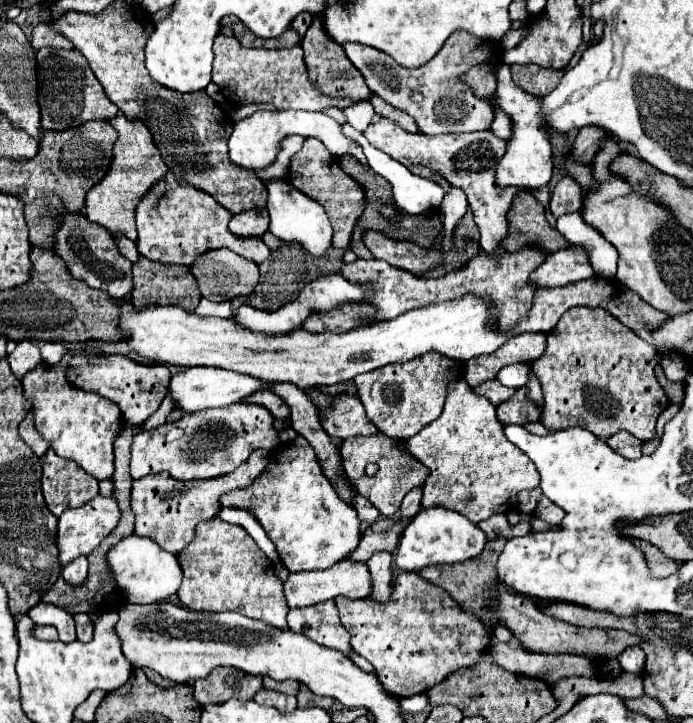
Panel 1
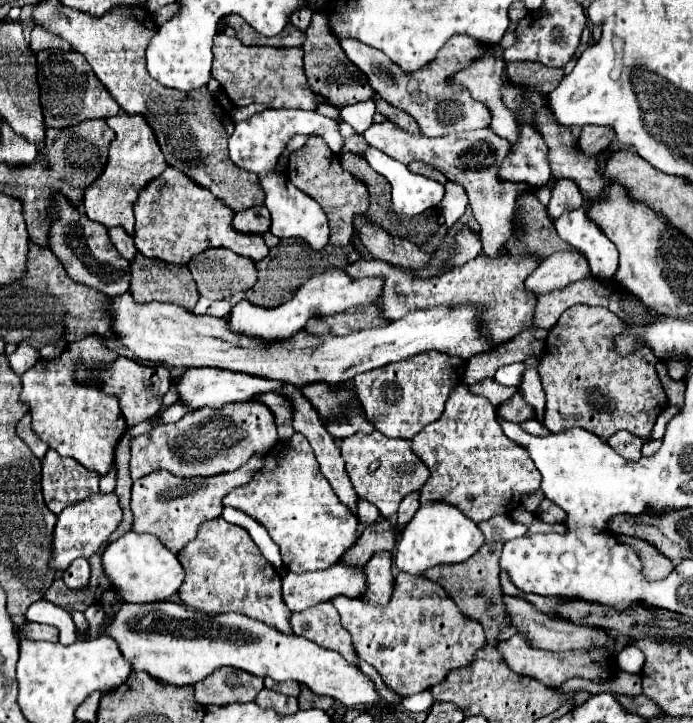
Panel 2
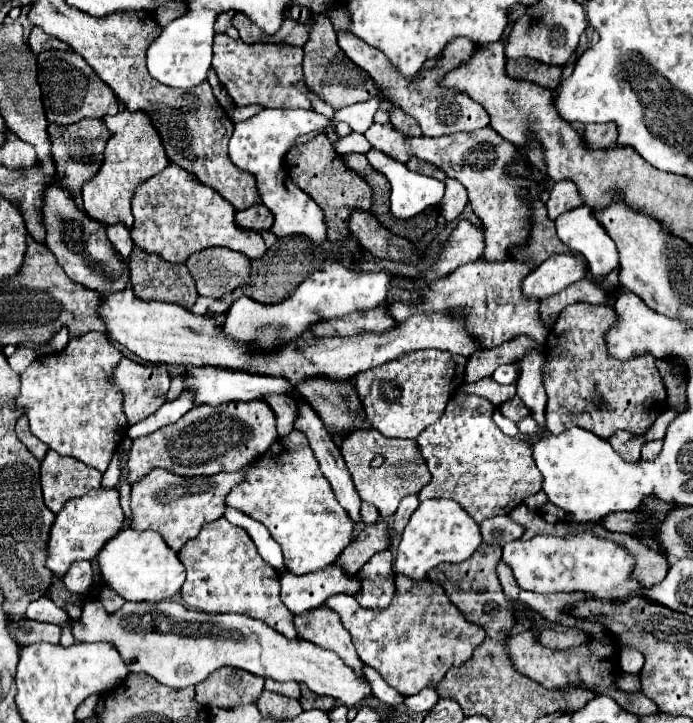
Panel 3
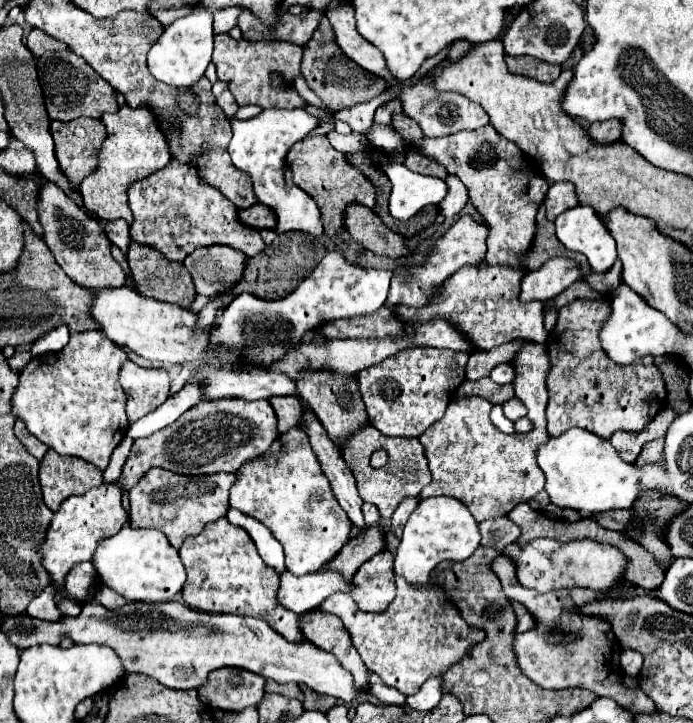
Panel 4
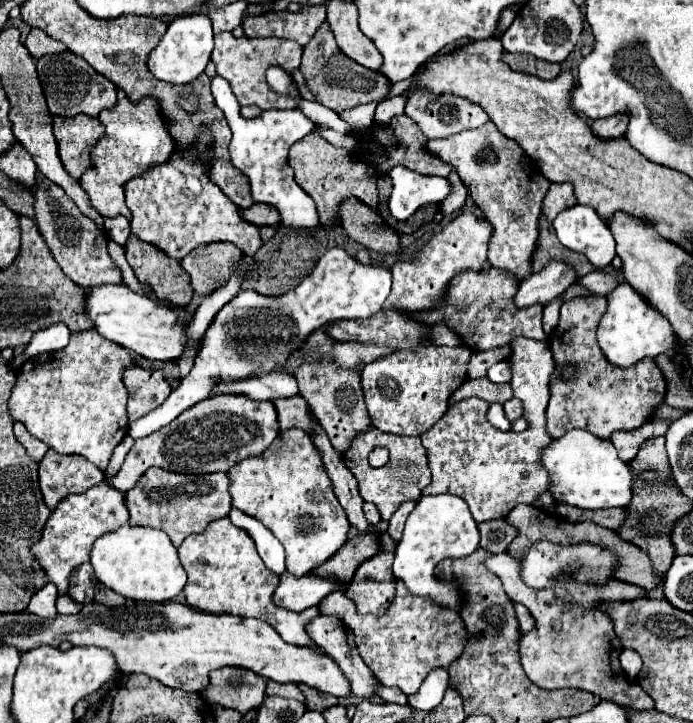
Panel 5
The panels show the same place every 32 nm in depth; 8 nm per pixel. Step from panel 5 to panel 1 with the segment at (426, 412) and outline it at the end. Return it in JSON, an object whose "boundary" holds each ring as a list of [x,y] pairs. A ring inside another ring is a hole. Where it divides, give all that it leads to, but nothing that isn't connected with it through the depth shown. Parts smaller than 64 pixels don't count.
{"boundary":[[[428,352],[428,356],[420,356],[416,360],[410,360],[408,364],[390,364],[388,368],[378,368],[376,372],[356,376],[354,384],[368,412],[368,418],[378,426],[378,430],[388,438],[406,440],[442,414],[446,386],[450,380],[462,374],[464,362],[448,360],[438,352]]]}

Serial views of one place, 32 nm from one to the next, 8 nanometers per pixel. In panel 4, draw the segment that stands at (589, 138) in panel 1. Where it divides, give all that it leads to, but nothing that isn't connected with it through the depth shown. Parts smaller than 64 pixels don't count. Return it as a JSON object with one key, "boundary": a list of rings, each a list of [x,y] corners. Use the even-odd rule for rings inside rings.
{"boundary":[[[618,120],[592,122],[586,128],[586,132],[594,144],[614,144],[620,138],[620,122]]]}

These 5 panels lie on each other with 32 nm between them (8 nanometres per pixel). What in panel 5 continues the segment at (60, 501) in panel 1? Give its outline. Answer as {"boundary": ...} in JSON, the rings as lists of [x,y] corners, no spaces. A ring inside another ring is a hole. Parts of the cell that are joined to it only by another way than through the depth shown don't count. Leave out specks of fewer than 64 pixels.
{"boundary":[[[48,450],[40,462],[40,488],[50,510],[54,510],[68,494],[84,494],[88,488],[102,482],[102,470],[82,456],[62,456]]]}

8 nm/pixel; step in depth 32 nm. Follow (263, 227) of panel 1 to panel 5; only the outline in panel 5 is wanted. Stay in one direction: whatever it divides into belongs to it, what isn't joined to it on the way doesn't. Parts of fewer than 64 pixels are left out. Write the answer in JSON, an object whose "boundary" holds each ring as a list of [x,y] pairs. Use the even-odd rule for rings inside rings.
{"boundary":[[[252,204],[250,208],[240,212],[242,218],[254,226],[278,226],[280,224],[280,214],[268,206],[268,204]]]}

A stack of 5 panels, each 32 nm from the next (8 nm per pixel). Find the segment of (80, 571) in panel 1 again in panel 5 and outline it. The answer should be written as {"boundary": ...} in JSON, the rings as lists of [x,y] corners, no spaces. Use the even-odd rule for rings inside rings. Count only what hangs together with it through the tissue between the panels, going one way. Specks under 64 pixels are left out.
{"boundary":[[[80,564],[72,576],[70,576],[70,586],[68,586],[68,596],[80,604],[86,604],[94,598],[94,586],[96,586],[96,576],[92,570],[92,564]]]}

